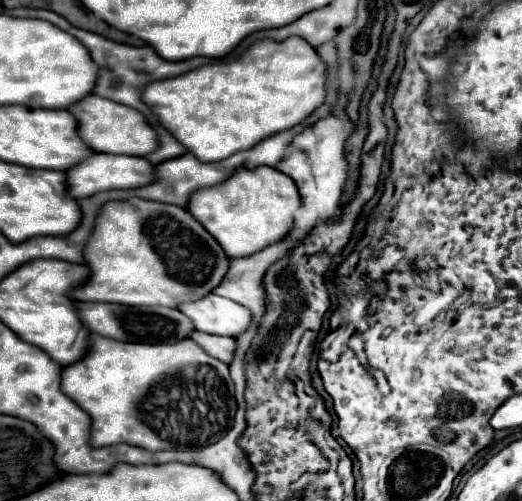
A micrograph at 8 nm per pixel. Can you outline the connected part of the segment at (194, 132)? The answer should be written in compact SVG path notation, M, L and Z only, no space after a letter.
M292 36L284 42L260 40L232 62L210 64L176 78L152 82L146 86L142 100L200 162L220 162L304 122L324 104L326 80L326 62L304 38Z

